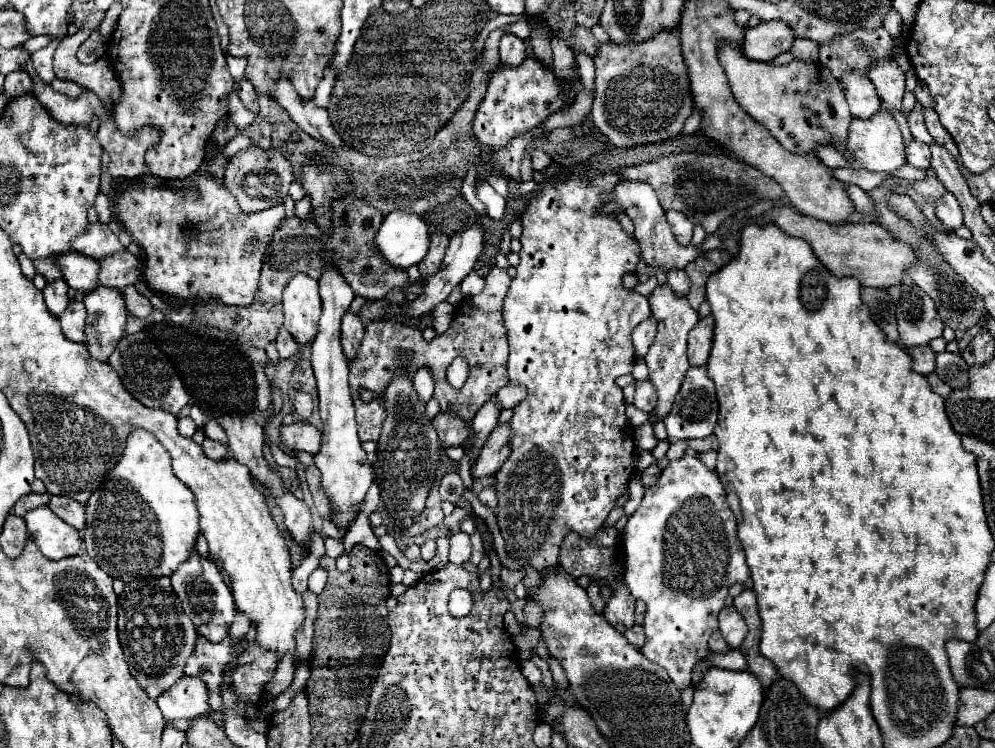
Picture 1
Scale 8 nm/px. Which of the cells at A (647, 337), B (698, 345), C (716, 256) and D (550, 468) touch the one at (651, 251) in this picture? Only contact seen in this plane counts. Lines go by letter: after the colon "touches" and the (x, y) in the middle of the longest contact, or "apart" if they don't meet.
A: apart
B: apart
C: touches (699, 254)
D: touches (638, 244)

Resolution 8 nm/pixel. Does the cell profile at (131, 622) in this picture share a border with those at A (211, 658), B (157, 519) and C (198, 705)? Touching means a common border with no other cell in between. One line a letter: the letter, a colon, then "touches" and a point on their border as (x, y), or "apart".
A: touches (189, 655)
B: touches (148, 577)
C: touches (169, 686)

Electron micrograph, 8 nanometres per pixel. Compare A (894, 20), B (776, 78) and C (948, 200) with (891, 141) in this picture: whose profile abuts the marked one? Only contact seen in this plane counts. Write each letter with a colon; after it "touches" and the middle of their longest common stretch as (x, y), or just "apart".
A: apart
B: touches (847, 134)
C: apart

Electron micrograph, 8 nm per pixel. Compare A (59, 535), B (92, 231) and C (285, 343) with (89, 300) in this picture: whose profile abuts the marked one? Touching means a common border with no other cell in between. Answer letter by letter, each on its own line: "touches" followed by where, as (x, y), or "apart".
A: apart
B: apart
C: apart

